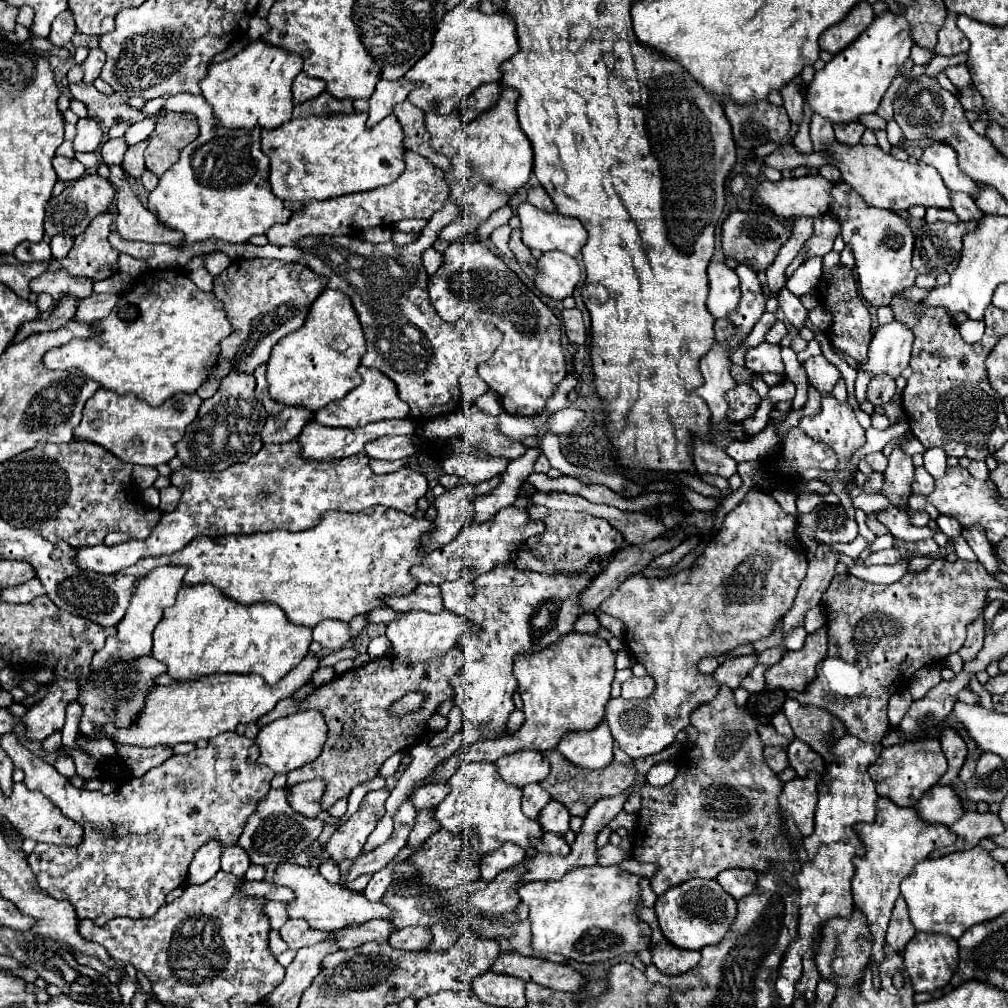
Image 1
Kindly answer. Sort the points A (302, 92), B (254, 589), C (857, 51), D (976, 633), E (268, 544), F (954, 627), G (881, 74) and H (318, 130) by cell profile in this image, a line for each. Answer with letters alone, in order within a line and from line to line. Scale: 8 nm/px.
A
B E
C G
D
F
H

